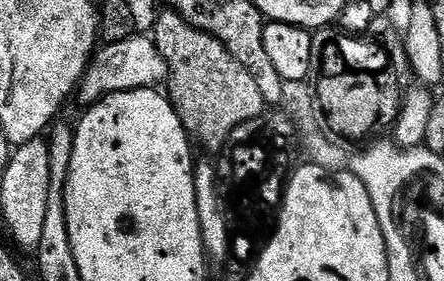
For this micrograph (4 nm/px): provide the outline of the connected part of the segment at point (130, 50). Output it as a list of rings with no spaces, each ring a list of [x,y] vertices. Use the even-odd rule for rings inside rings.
[[[134,35],[119,43],[102,46],[94,52],[75,91],[75,97],[76,100],[79,99],[81,106],[88,107],[96,105],[109,94],[160,86],[166,77],[165,61],[156,50],[152,36]]]

